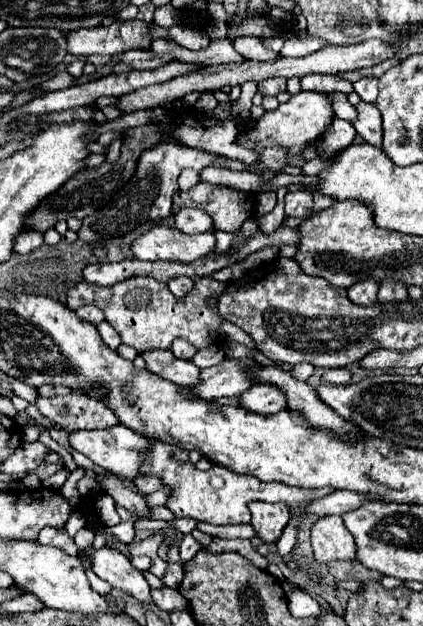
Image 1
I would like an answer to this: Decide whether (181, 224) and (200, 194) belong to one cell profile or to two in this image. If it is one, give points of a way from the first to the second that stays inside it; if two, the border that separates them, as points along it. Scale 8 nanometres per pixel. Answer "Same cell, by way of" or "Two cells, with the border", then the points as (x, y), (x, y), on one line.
Two cells, with the border (175, 215), (181, 209), (186, 208), (203, 210), (212, 217), (217, 231)

